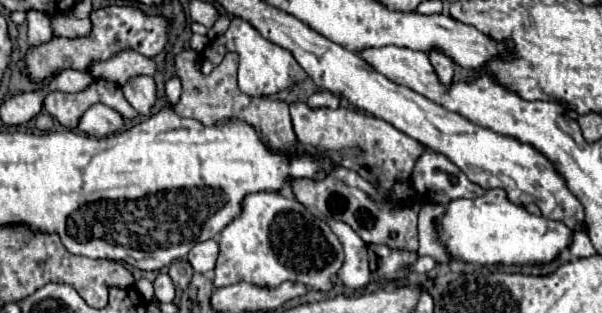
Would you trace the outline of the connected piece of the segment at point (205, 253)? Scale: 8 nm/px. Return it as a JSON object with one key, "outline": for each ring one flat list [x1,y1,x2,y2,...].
{"outline":[[206,240,196,244,190,254,188,254,188,262,192,264,192,268,200,274,206,274,210,270,214,270,216,264,216,256,218,256,218,244,214,240]]}

